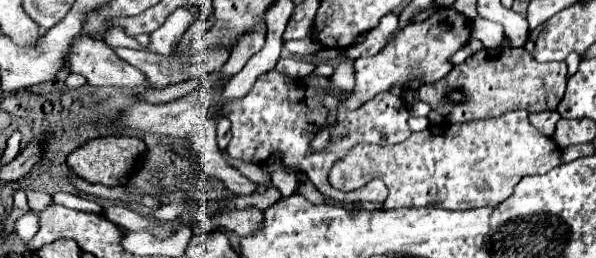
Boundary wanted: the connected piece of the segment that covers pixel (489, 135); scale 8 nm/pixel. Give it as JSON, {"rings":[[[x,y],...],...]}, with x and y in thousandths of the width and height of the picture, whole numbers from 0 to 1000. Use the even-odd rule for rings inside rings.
{"rings":[[[859,430],[859,438],[849,438],[846,453],[832,453],[832,461],[812,461],[812,469],[789,469],[789,477],[742,477],[742,484],[721,484],[715,492],[711,508],[705,516],[691,516],[681,547],[668,554],[668,562],[648,562],[648,570],[638,570],[638,562],[601,562],[594,570],[581,609],[567,616],[564,640],[557,647],[554,663],[554,717],[570,733],[570,740],[591,740],[591,733],[601,733],[611,717],[611,702],[621,702],[621,694],[638,694],[644,702],[644,717],[651,725],[651,764],[648,779],[641,787],[641,810],[671,810],[671,802],[718,802],[718,795],[738,795],[738,810],[792,810],[792,802],[819,802],[819,795],[836,795],[842,787],[849,764],[859,756],[859,733],[862,717],[883,686],[883,678],[899,678],[899,671],[919,671],[923,655],[930,655],[933,640],[940,640],[940,578],[936,562],[930,554],[926,531],[913,531],[906,523],[899,500],[893,500],[893,484],[886,477],[886,438],[883,430]]]}

